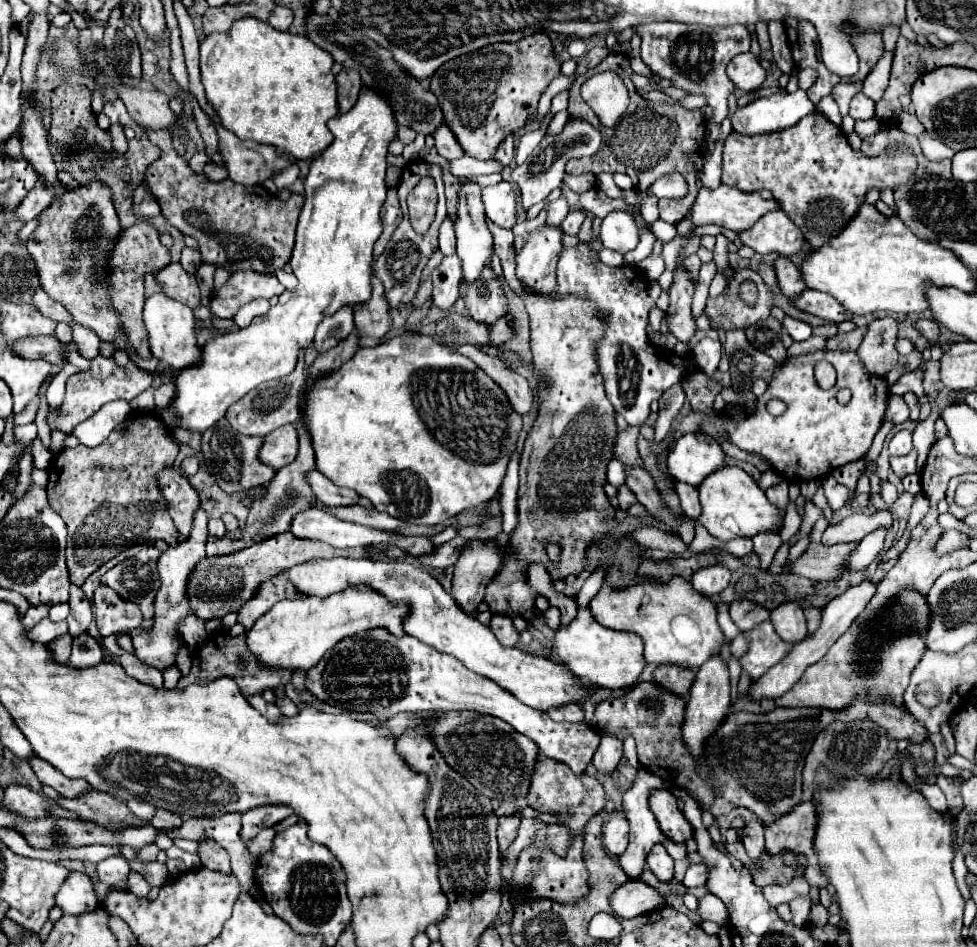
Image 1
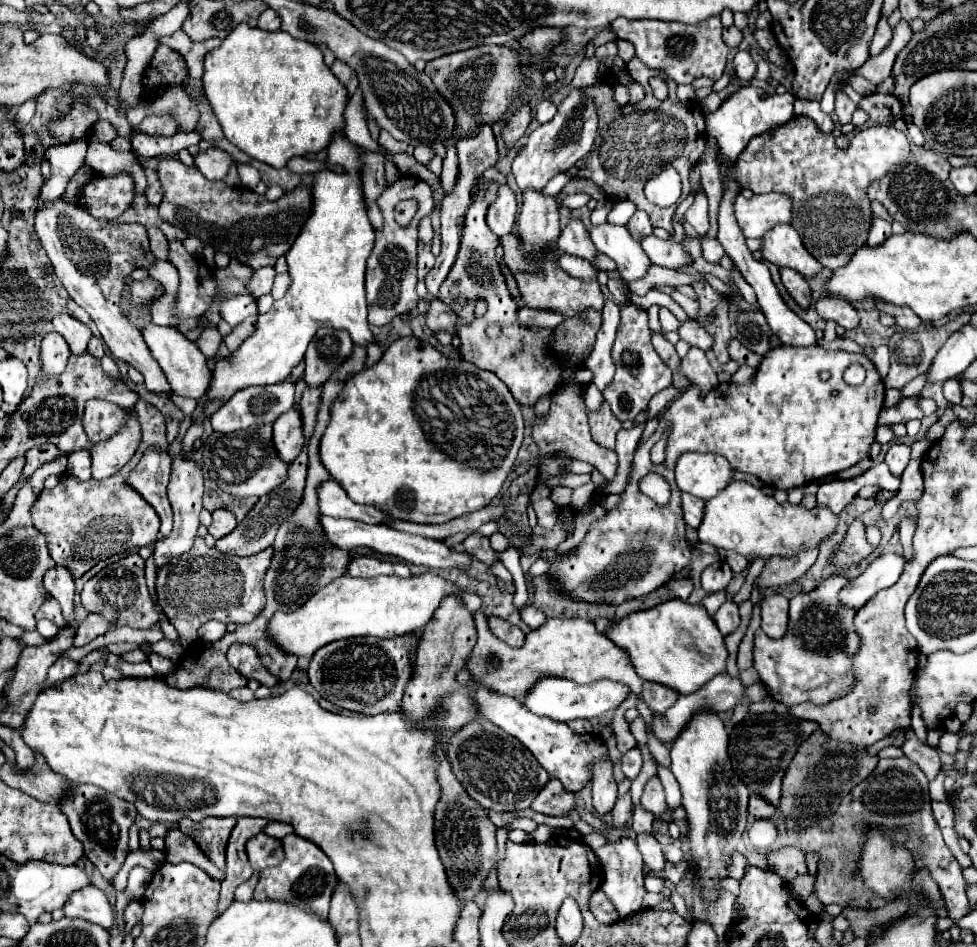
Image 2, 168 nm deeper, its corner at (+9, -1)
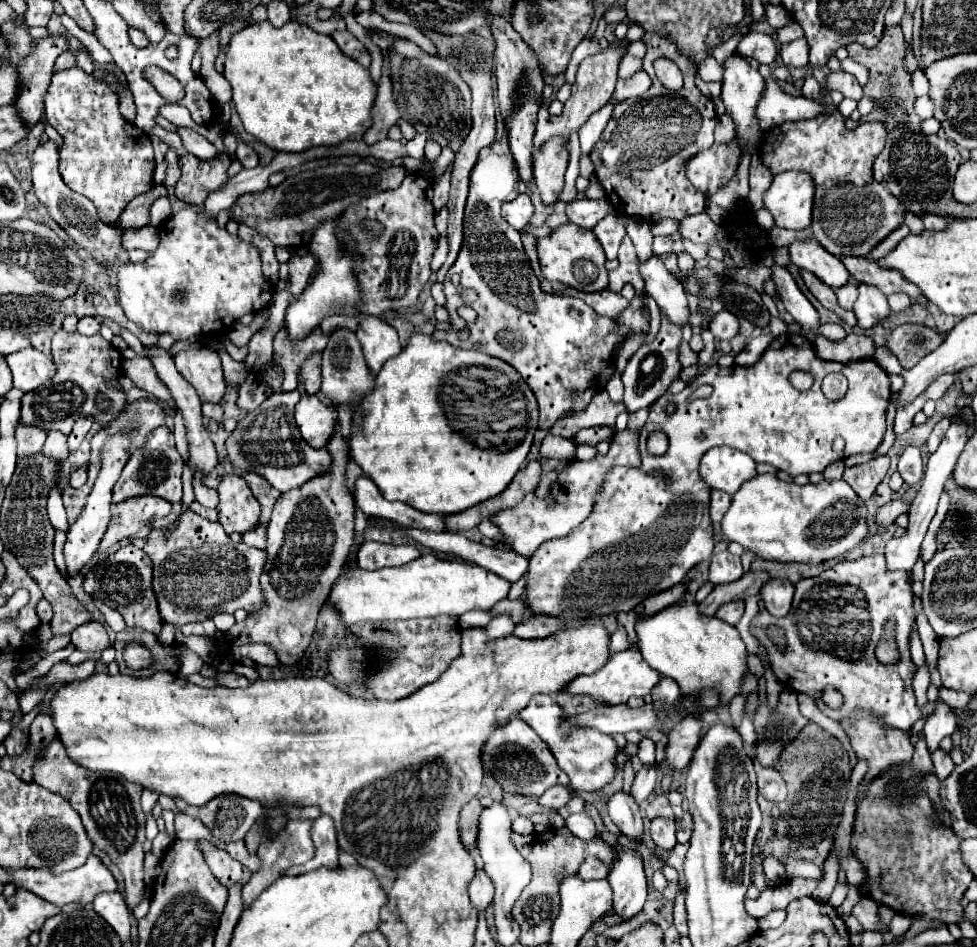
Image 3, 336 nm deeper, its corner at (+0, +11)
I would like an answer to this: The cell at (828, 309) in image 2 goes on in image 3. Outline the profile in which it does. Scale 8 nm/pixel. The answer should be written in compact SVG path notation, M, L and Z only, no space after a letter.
M861 284L859 298L853 306L853 312L857 316L857 326L861 330L871 330L891 314L891 308L889 308L887 296L881 294L881 290L869 284Z

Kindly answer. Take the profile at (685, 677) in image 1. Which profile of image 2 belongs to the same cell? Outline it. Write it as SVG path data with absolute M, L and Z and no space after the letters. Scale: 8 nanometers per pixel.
M648 680L642 684L642 698L644 698L644 702L648 704L648 708L654 710L654 712L664 712L664 710L668 710L668 708L676 702L678 696L680 696L680 694L678 694L676 690L666 688L666 686L662 686L662 684L648 682Z

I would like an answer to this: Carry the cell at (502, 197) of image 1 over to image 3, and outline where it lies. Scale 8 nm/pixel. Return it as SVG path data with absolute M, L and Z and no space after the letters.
M519 194L513 202L507 202L507 204L505 204L505 208L503 208L503 218L505 218L515 230L521 232L521 230L529 224L533 212L535 212L535 210L533 210L533 204L531 204L529 196L527 196L527 194Z

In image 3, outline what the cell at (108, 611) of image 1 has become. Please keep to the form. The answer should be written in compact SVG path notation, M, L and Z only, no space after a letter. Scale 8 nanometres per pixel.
M91 620L89 624L73 630L71 632L71 642L81 652L95 652L95 650L103 652L105 648L111 646L105 626L101 622L95 622L95 620Z

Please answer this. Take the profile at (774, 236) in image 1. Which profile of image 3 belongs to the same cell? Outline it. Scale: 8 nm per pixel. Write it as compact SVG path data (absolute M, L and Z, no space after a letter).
M817 240L795 242L789 246L791 262L807 272L813 272L829 288L841 288L849 282L849 272L843 262L829 254Z

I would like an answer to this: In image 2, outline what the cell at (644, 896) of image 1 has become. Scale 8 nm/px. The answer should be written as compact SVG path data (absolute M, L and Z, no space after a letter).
M596 890L590 898L590 910L592 914L602 922L602 924L614 924L618 922L618 914L616 908L612 906L612 902L608 902L608 896L602 890Z

